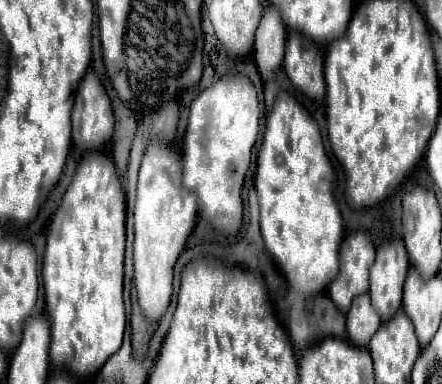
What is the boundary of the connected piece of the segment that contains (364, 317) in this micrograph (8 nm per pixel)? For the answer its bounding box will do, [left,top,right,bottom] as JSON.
[346,294,380,348]

